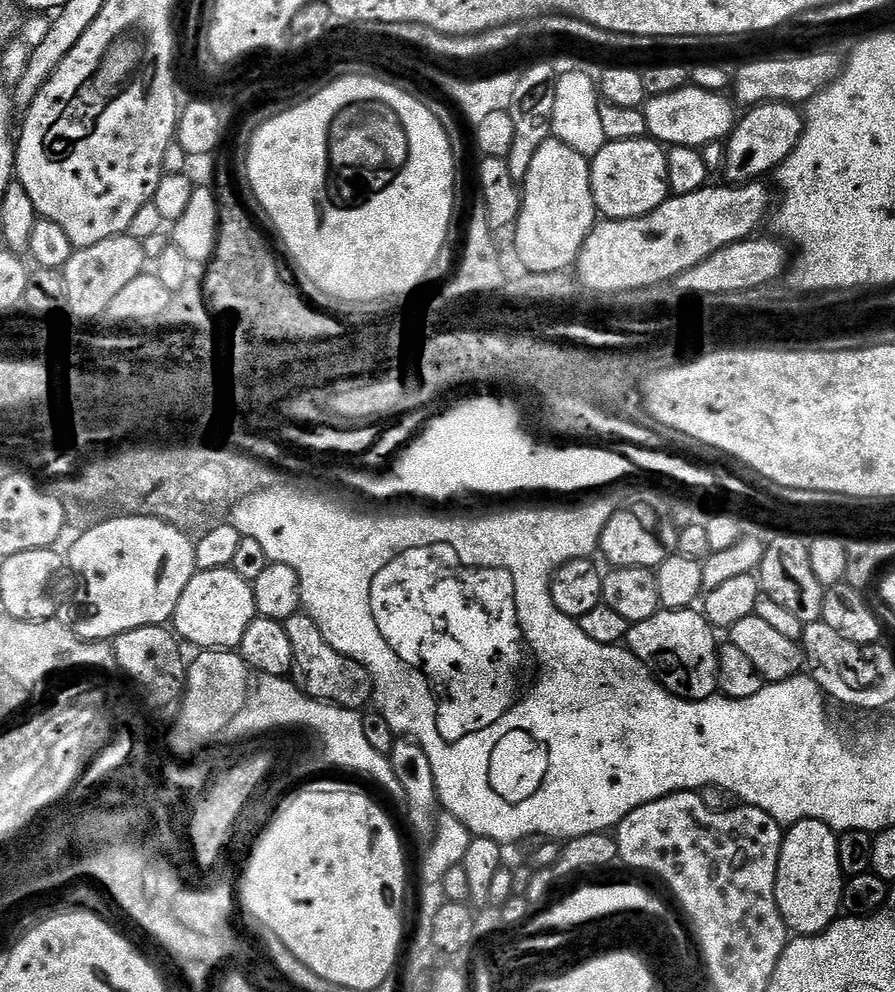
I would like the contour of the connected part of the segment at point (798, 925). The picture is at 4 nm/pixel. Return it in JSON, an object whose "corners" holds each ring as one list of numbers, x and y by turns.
{"corners":[[803,820,791,825,784,833,782,854,778,858,776,897,778,910,796,936,819,936,841,915,846,877,838,862,838,836,830,826,817,820]]}

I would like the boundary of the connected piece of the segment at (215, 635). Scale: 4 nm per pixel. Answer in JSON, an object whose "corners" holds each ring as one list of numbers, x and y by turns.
{"corners":[[224,567,197,570,192,575,190,582,186,582,186,590,182,590,182,598,178,598,170,624,177,637,185,645,193,644,196,650,236,650,257,616,250,581,240,577,232,567]]}

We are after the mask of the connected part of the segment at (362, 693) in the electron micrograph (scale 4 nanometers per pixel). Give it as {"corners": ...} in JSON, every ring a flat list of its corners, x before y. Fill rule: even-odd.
{"corners":[[297,614,289,620,283,621,283,626,293,646,295,671,300,671,299,683,303,691,314,700,326,704,335,704,338,708,360,710,371,701,372,677,358,662,348,656,343,656,326,638,322,638,322,630,306,614],[304,683,304,684,302,684]]}

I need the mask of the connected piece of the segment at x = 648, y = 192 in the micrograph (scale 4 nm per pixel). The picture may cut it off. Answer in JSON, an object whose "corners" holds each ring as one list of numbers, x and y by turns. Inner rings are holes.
{"corners":[[651,138,631,140,630,142,614,142,613,140,609,140,608,143,602,146,602,150,598,150,598,154,596,156,591,157,590,163,592,166,592,193,594,194,594,202,596,203,597,213,599,213,601,217,610,220,629,220,630,218,638,218,639,216,650,214,650,210,658,210,658,206,662,206,662,202,666,202,669,198,668,153,665,145]]}

